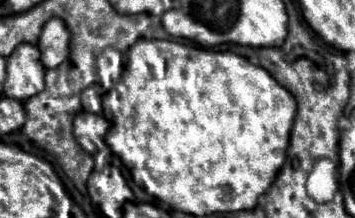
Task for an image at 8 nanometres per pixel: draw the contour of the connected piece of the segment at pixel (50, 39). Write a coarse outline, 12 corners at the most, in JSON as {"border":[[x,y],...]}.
{"border":[[62,19],[46,21],[38,39],[42,65],[54,69],[70,53]]}

